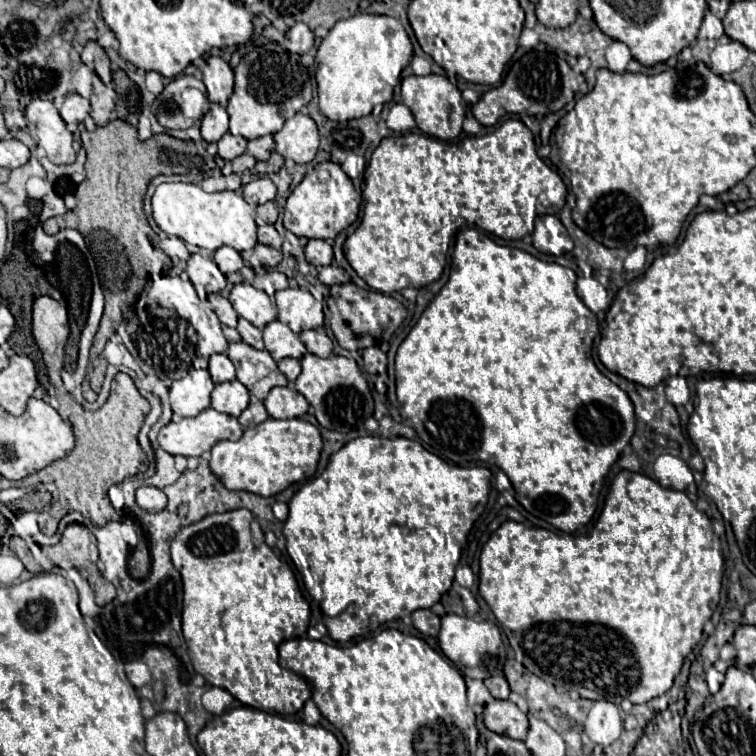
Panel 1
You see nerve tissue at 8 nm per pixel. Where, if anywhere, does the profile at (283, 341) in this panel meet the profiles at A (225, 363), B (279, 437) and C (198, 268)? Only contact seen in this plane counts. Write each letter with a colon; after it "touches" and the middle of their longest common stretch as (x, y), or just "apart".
A: apart
B: apart
C: apart

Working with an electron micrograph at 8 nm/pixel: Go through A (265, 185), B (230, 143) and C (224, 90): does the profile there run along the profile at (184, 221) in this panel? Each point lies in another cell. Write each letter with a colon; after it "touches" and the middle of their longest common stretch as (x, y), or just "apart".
A: touches (245, 200)
B: apart
C: apart

